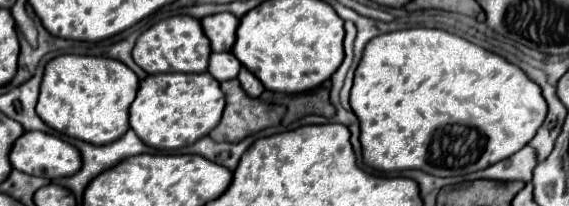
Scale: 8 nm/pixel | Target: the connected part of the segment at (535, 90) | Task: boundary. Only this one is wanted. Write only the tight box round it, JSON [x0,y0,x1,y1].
[351,27,547,177]

